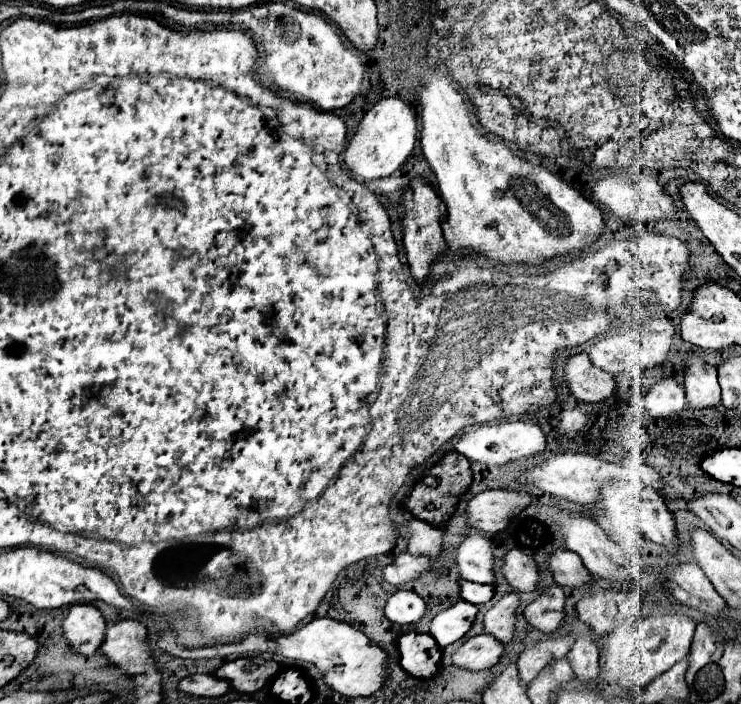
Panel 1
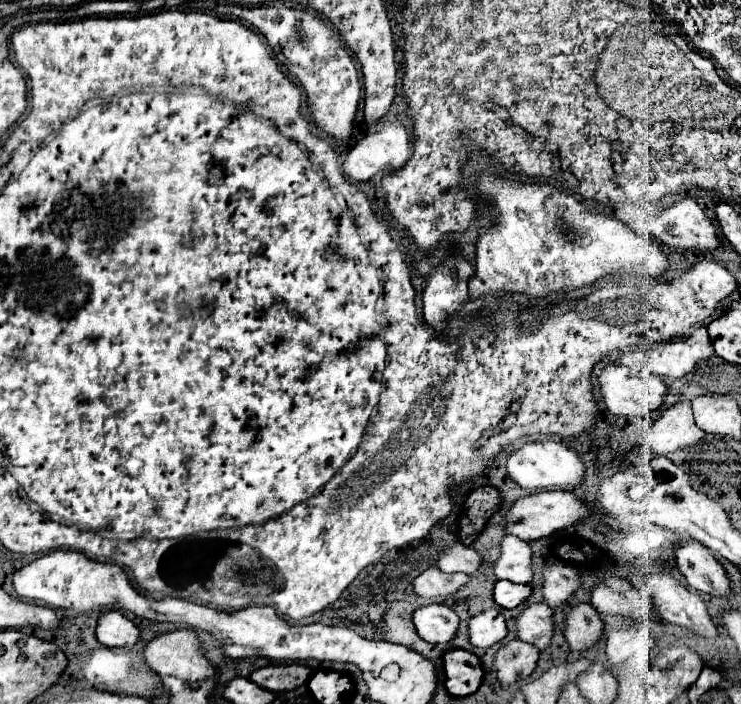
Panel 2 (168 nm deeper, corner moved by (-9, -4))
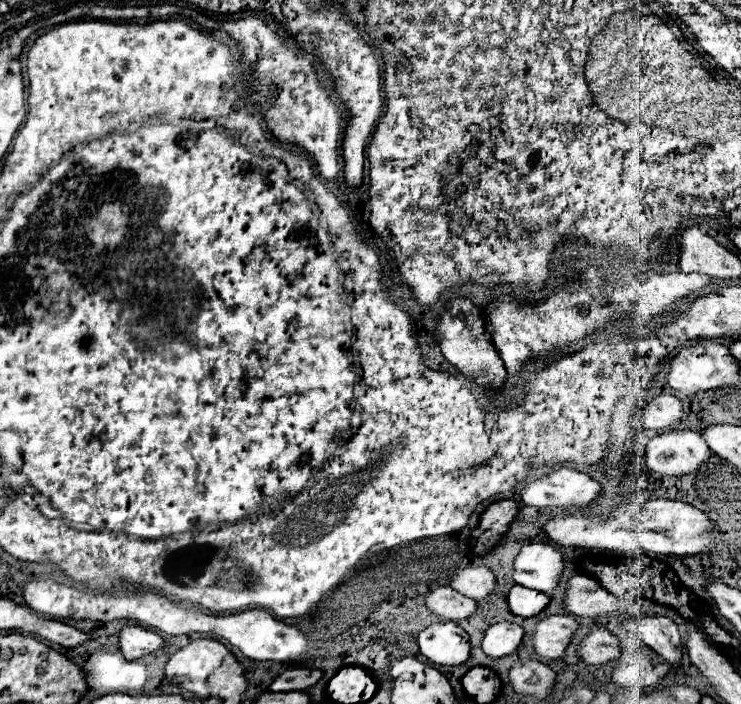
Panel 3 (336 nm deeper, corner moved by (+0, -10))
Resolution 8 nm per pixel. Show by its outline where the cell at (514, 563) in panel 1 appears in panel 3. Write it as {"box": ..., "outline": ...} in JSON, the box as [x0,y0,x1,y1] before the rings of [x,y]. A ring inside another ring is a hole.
{"box":[564,573,644,617],"outline":[[[578,573],[568,579],[564,609],[576,617],[639,617],[644,610],[637,603],[638,598],[636,589],[628,589],[620,597],[610,595],[596,579]]]}

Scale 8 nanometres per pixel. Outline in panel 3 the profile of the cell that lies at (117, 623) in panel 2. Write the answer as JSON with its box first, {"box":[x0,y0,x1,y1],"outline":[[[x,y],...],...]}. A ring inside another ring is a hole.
{"box":[118,625,162,659],"outline":[[[126,625],[118,633],[120,651],[126,659],[140,659],[158,647],[162,647],[162,637],[154,631],[148,631],[140,625]]]}

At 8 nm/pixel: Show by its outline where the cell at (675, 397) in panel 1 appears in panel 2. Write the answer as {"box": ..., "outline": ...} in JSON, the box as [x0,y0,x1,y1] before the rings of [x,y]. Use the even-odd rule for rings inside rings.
{"box":[647,401,705,455],"outline":[[[683,401],[669,407],[647,431],[647,445],[655,455],[667,455],[679,449],[695,447],[705,433],[693,421],[691,403]]]}

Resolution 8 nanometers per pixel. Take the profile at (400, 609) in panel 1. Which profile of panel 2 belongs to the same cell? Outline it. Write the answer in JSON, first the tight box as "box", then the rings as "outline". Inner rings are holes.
{"box":[413,605,459,645],"outline":[[[425,605],[413,613],[413,623],[421,639],[431,645],[439,645],[455,639],[459,617],[447,605]]]}

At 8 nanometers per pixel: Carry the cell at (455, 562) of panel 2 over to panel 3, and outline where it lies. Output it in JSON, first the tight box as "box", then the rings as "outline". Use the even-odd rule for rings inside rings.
{"box":[450,565,494,599],"outline":[[[466,565],[458,567],[452,577],[450,585],[470,599],[484,599],[494,589],[494,573],[484,565]]]}

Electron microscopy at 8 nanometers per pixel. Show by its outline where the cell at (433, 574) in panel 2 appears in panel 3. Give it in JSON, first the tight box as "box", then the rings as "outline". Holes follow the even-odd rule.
{"box":[424,585,476,621],"outline":[[[438,585],[430,589],[424,601],[432,613],[440,615],[442,619],[450,619],[450,621],[466,619],[476,611],[476,601],[468,599],[466,595],[460,595],[448,585]]]}

